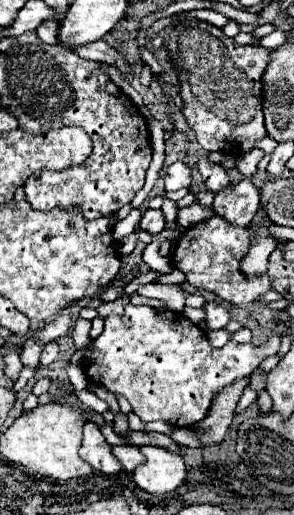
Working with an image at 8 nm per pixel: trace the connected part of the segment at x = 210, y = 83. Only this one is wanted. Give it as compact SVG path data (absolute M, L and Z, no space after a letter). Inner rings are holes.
M200 20L174 26L168 36L172 64L180 70L184 116L196 132L196 140L208 152L246 154L256 140L266 136L262 114L262 74L268 50L262 46L238 46L220 28Z

